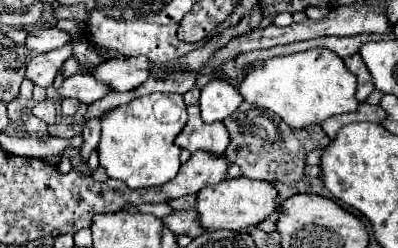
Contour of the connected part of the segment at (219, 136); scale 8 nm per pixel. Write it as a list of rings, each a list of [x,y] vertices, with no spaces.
[[[197,105],[187,107],[187,113],[189,113],[189,121],[183,127],[183,131],[177,135],[175,143],[181,149],[187,149],[191,153],[207,151],[215,157],[221,157],[221,153],[225,153],[225,149],[229,145],[229,133],[227,133],[225,125],[223,123],[207,125],[199,115]]]

